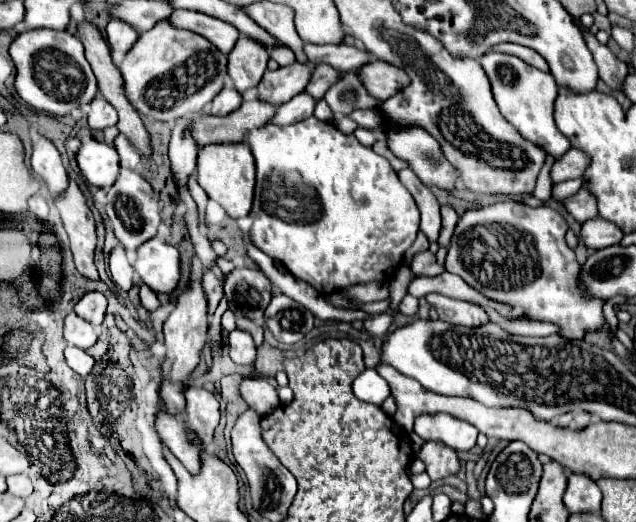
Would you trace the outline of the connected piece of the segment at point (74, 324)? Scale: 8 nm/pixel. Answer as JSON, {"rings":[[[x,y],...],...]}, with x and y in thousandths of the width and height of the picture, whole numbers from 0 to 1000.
{"rings":[[[112,598],[112,602],[102,609],[99,644],[102,644],[105,659],[121,663],[121,667],[131,667],[131,670],[140,670],[140,667],[153,655],[153,636],[149,636],[149,628],[146,628],[137,613],[124,609],[118,598]]]}

